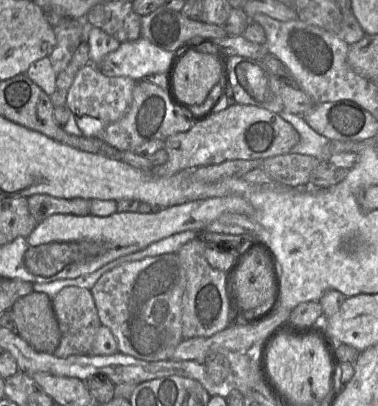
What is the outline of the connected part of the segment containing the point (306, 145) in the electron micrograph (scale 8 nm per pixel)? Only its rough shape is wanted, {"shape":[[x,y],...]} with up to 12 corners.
{"shape":[[281,112],[299,133],[290,153],[329,161],[330,140],[302,115]]}

